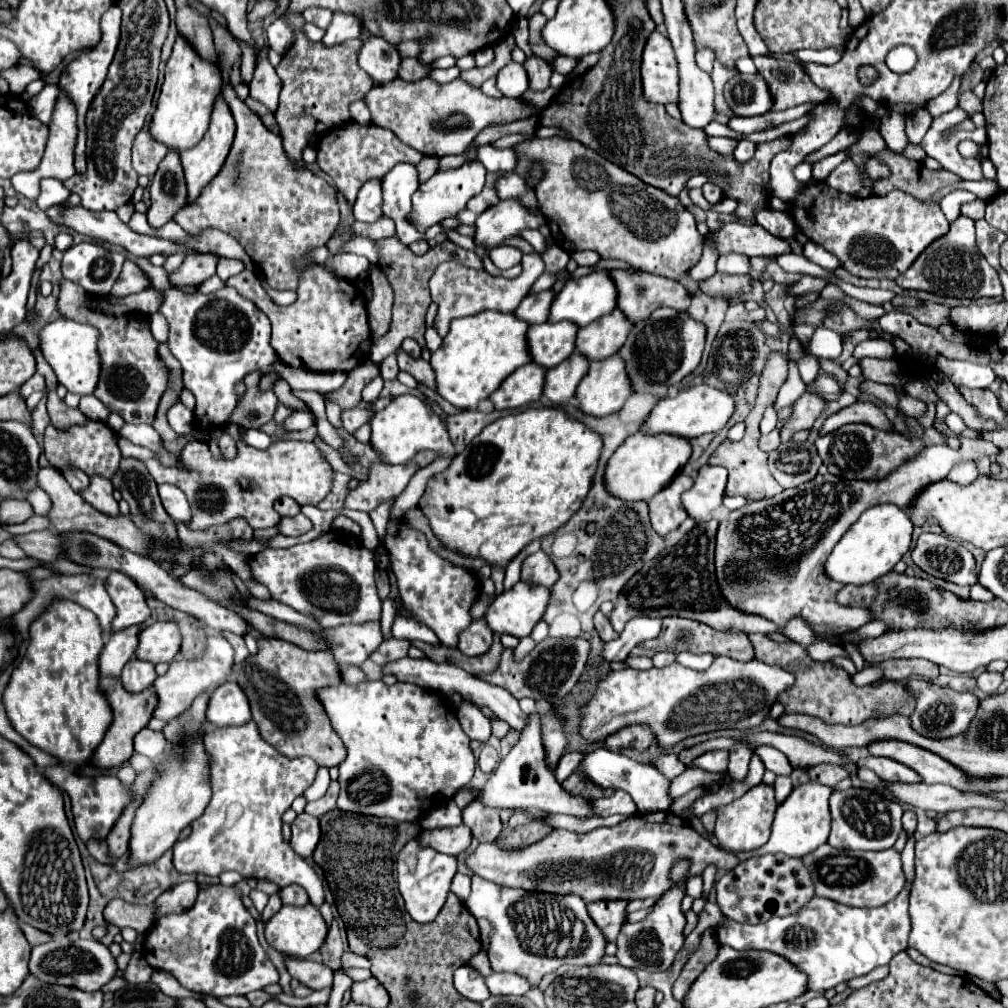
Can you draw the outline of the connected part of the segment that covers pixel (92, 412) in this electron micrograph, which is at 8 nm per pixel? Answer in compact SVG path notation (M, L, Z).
M84 396L80 400L80 412L92 420L100 420L100 422L106 422L106 416L108 416L108 410L106 406L102 406L102 402L96 398L96 396Z

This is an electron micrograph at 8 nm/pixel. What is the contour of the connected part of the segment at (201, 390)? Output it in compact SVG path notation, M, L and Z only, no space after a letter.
M224 286L222 290L212 292L212 294L182 292L178 288L164 288L164 290L160 290L160 294L162 294L162 304L160 304L158 312L164 314L164 318L168 320L168 326L170 326L168 348L182 366L184 386L188 390L192 390L192 394L196 396L194 424L202 432L212 432L216 428L224 428L236 408L234 382L238 382L252 370L262 370L262 374L268 374L270 364L276 358L276 354L270 346L270 320L250 300L244 300L230 286Z

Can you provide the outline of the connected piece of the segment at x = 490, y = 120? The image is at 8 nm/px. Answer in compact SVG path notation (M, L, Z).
M394 78L394 82L386 82L378 88L372 88L366 94L366 104L372 112L374 124L392 130L402 142L416 148L418 152L422 152L426 156L438 156L438 158L448 156L448 154L462 154L466 150L466 146L474 140L474 136L490 124L506 124L506 122L514 122L514 120L520 120L520 118L532 114L532 110L528 106L524 106L518 98L496 100L496 98L484 96L480 88L466 86L466 82L462 82L460 78L456 78L448 84L436 84L430 78L422 78L418 82L406 82L402 78Z

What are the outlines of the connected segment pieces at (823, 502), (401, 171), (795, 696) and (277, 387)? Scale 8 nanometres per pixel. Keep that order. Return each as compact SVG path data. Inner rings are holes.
M962 438L962 446L958 450L952 450L946 444L930 446L882 482L852 482L834 474L818 474L802 486L782 490L774 498L750 502L744 508L730 512L720 522L714 559L717 581L722 586L724 598L736 610L758 614L774 622L778 628L784 628L792 618L802 618L820 636L844 634L850 628L860 628L872 620L870 612L864 608L838 606L838 602L834 602L834 594L842 586L828 582L822 574L826 558L844 532L866 508L896 504L898 508L908 510L926 486L944 480L956 464L978 462L984 456L996 460L1000 454L1002 450L992 442ZM728 562L736 562L740 566L738 582L726 582L724 576Z
M400 162L394 166L384 178L382 178L382 190L384 190L384 204L382 212L384 216L390 216L396 225L396 236L406 246L420 239L427 241L434 239L442 233L443 226L436 224L428 228L424 234L418 233L414 226L406 223L405 216L412 210L412 194L418 190L418 170L414 164Z
M750 634L748 636L756 660L766 662L770 666L784 668L796 676L796 682L790 690L784 694L780 692L776 702L780 702L786 712L798 712L798 714L810 714L820 718L826 724L858 724L866 718L874 718L878 714L892 714L900 712L910 716L910 710L914 710L914 698L906 692L906 688L899 682L884 681L882 684L854 686L850 680L850 674L832 666L830 662L816 662L812 660L802 646L794 644L776 644L768 640L764 634Z
M278 378L278 380L274 382L274 388L272 388L272 390L274 390L274 394L278 396L278 400L280 400L282 404L290 406L292 410L302 410L302 408L306 408L306 404L292 394L292 388L290 388L290 384L288 384L284 378Z

